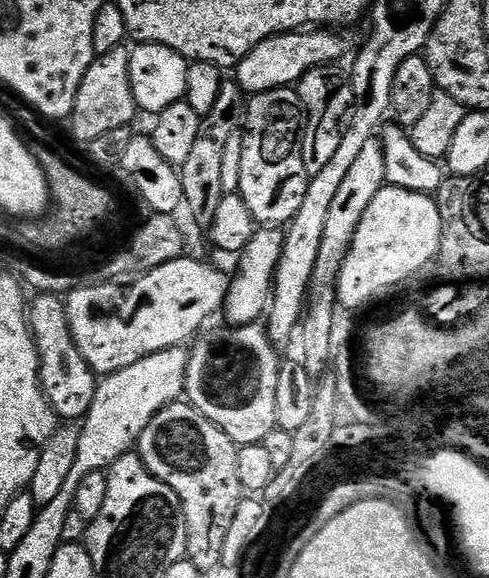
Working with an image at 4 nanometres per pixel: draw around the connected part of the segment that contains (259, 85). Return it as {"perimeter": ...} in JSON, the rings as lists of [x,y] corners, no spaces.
{"perimeter":[[[297,31],[277,33],[254,47],[235,66],[234,80],[248,95],[295,86],[312,69],[332,67],[344,53],[344,41],[336,31]]]}

